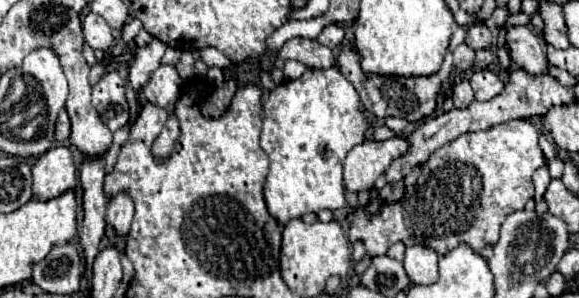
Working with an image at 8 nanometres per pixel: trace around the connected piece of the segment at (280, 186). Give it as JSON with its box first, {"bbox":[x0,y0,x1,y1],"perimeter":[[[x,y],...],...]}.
{"bbox":[261,69,367,223],"perimeter":[[[307,69],[299,79],[277,85],[263,105],[261,147],[269,155],[271,167],[263,185],[263,195],[269,213],[281,223],[289,223],[305,213],[319,213],[323,209],[341,209],[345,205],[345,185],[341,183],[341,163],[357,143],[365,141],[367,119],[359,109],[359,95],[353,85],[339,73],[339,69]]]}

